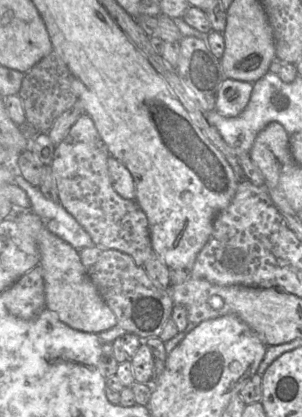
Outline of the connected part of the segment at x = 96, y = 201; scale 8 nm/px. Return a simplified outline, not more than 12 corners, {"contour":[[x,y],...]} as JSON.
{"contour":[[81,115],[50,165],[59,203],[96,246],[142,267],[149,222],[114,190]]}

